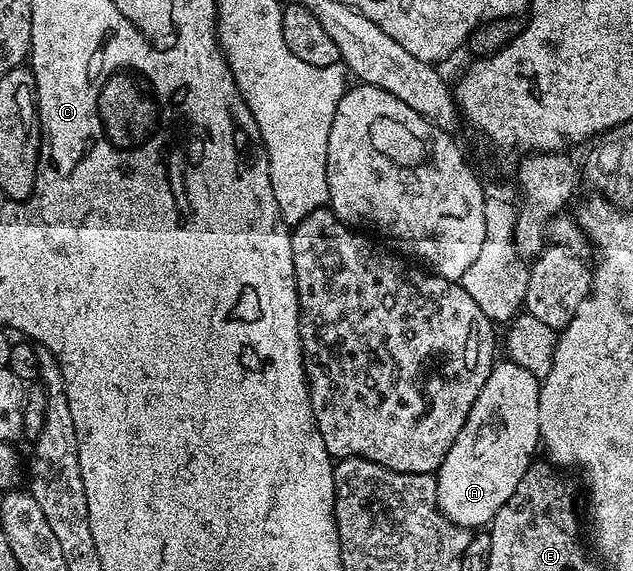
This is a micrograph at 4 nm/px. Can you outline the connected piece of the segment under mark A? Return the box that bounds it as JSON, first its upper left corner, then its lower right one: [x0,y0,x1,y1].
[435,358,541,530]

